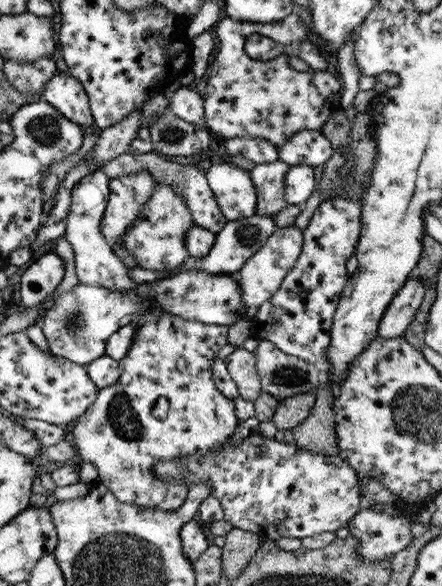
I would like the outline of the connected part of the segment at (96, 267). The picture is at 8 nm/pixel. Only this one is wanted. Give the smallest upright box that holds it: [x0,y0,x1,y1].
[64,169,140,292]

